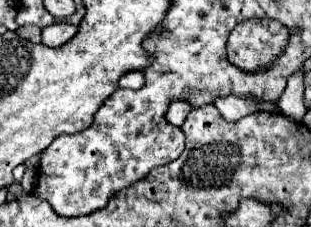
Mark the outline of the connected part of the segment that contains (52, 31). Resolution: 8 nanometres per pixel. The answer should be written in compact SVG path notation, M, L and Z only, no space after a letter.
M69 23L47 25L43 29L43 45L47 45L47 47L59 47L59 45L67 43L75 33L77 33L77 27L69 25Z

